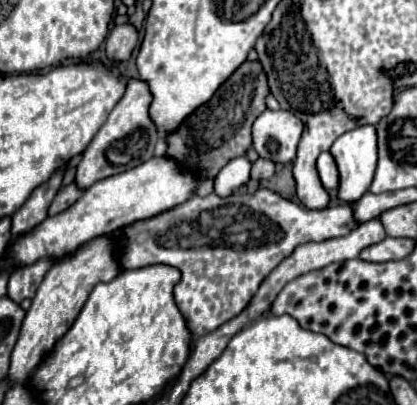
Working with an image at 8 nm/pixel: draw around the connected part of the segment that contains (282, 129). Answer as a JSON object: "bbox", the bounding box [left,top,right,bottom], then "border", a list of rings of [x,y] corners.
{"bbox":[253,109,303,163],"border":[[[265,109],[253,123],[253,147],[259,157],[289,163],[295,159],[301,131],[303,123],[291,111]]]}

